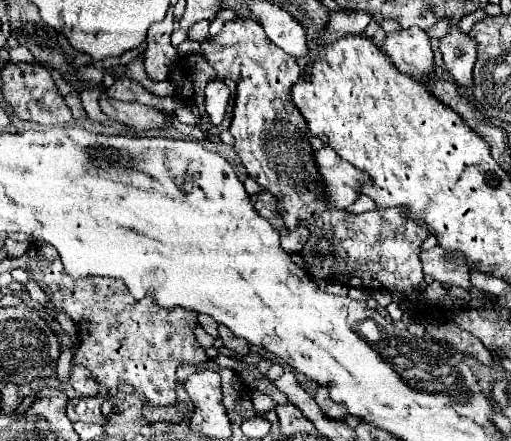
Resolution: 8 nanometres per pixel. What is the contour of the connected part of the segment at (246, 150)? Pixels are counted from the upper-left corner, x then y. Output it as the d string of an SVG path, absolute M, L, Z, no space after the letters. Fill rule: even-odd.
M254 18L226 22L226 26L216 36L204 40L200 48L216 74L232 78L238 86L230 132L250 178L274 194L278 212L288 230L298 226L310 230L304 252L318 258L312 266L314 278L342 282L360 290L400 292L412 302L418 302L422 298L422 290L416 290L422 280L418 254L422 240L430 234L414 224L414 220L406 220L402 208L374 208L372 212L348 214L346 210L326 204L324 186L312 158L314 150L306 140L306 122L290 98L290 90L300 78L298 62L272 44ZM322 238L332 244L332 252L316 250L316 242Z

